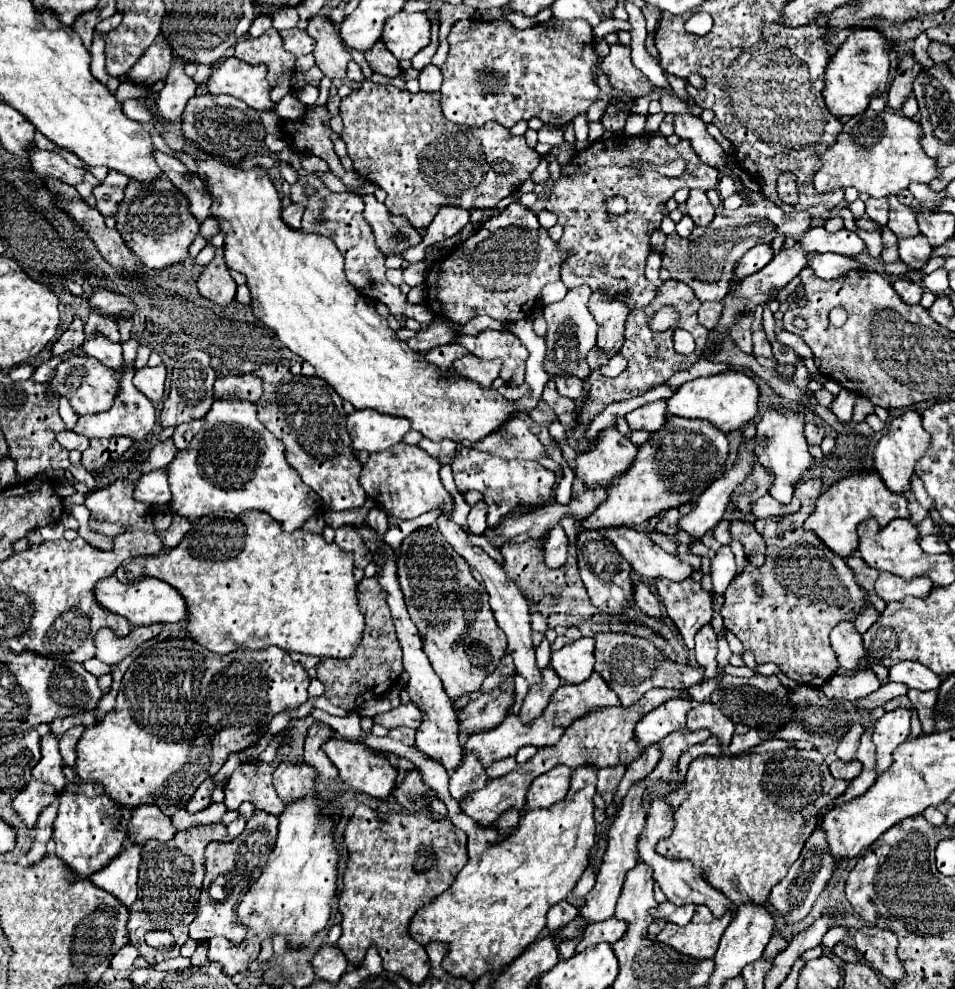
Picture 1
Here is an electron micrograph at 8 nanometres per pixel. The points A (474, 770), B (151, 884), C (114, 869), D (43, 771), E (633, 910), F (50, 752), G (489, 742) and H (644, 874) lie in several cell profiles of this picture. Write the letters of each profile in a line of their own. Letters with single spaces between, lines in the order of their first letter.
A
B
C
D F
E H
G

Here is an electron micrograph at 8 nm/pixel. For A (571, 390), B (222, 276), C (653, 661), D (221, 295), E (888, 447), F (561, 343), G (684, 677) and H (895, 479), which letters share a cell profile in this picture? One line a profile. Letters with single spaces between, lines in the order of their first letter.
A
B D
C G
E H
F

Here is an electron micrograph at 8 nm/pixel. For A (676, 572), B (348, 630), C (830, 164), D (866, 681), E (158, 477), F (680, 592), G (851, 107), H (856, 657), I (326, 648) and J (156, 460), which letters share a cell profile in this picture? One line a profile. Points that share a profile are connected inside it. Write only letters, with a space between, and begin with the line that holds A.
A
B I
C
D
E
F
G
H
J

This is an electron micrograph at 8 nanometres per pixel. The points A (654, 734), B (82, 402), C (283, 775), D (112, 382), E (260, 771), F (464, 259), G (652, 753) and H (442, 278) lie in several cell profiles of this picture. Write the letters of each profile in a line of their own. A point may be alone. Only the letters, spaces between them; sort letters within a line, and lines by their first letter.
A
B D
C
E
F H
G

